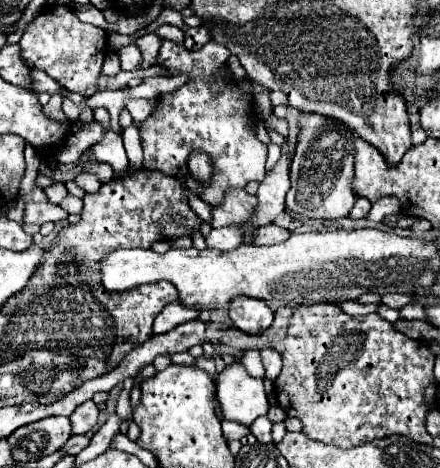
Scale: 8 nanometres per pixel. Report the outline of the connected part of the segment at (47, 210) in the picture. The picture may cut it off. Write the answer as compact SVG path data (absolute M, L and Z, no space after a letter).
M29 202L25 204L25 216L23 216L23 224L45 224L45 222L57 222L57 220L65 220L67 212L59 206L53 206L49 202Z

